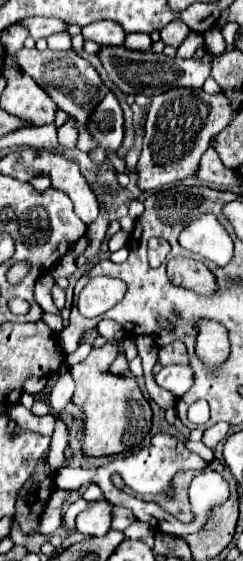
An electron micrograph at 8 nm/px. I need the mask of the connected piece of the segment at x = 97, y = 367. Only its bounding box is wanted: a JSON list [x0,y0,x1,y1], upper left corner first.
[70,342,152,456]

